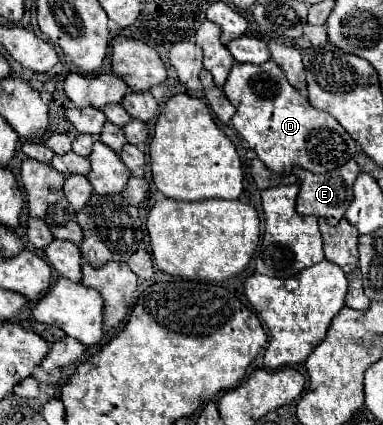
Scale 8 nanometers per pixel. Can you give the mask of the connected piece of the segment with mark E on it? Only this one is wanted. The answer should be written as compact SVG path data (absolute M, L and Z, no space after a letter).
M349 160L345 166L335 168L333 172L325 172L325 174L313 174L307 172L303 168L295 168L295 174L301 180L301 190L297 196L297 212L299 214L311 214L317 218L325 218L331 226L339 224L339 220L343 218L343 214L347 212L351 198L353 198L353 182L359 176L359 166L355 160Z

